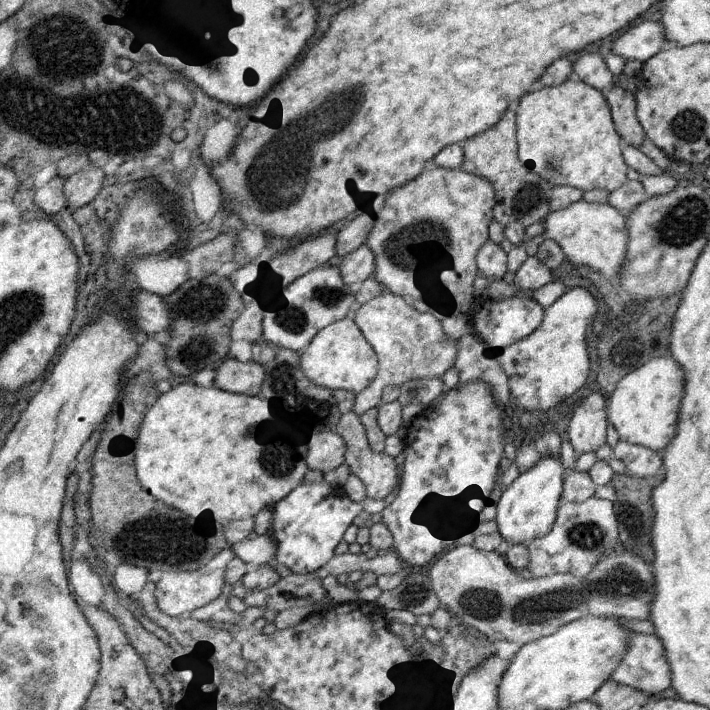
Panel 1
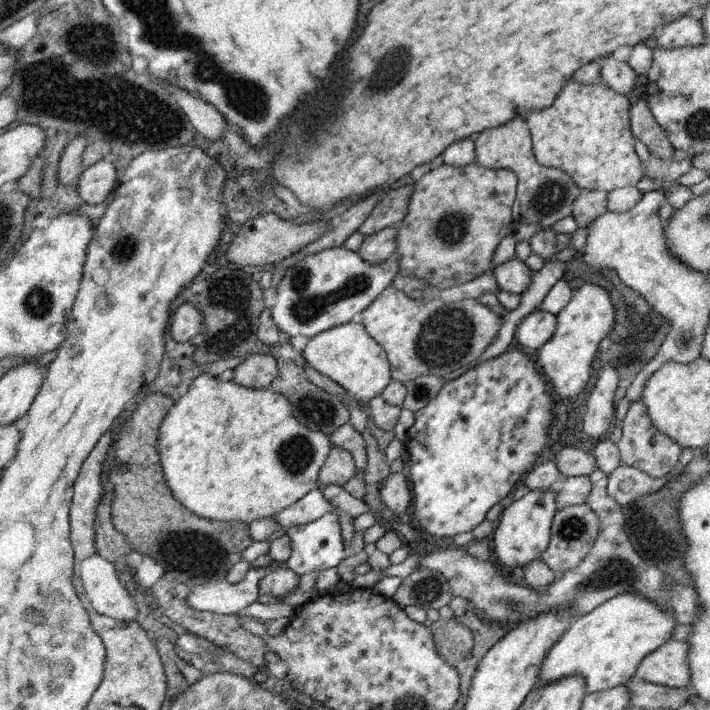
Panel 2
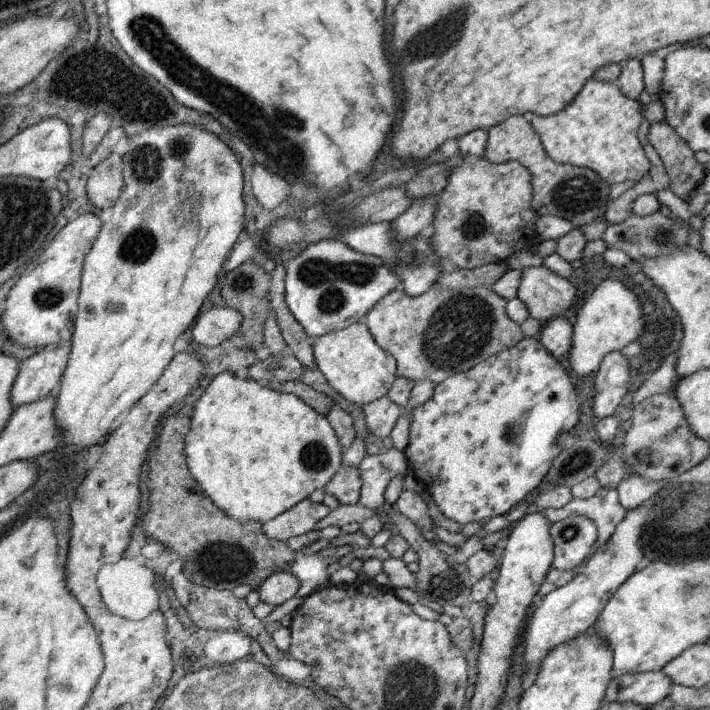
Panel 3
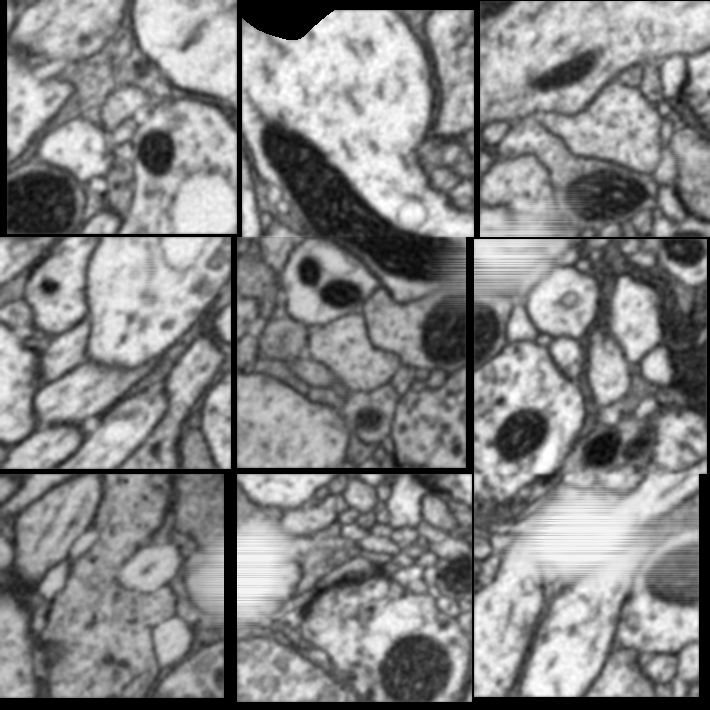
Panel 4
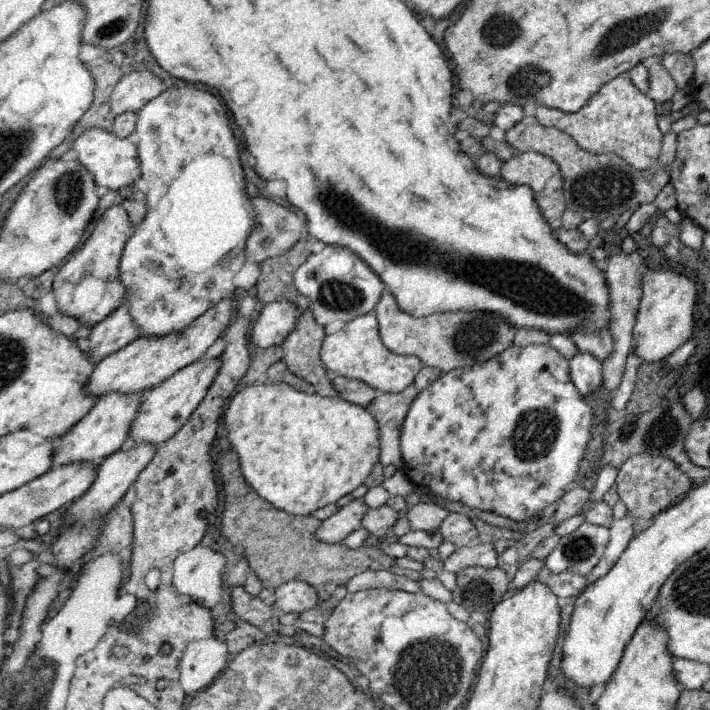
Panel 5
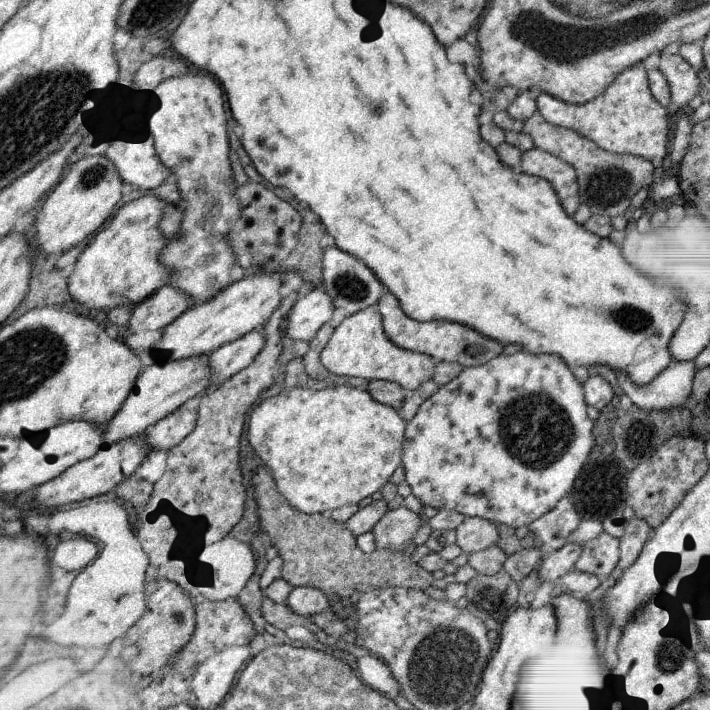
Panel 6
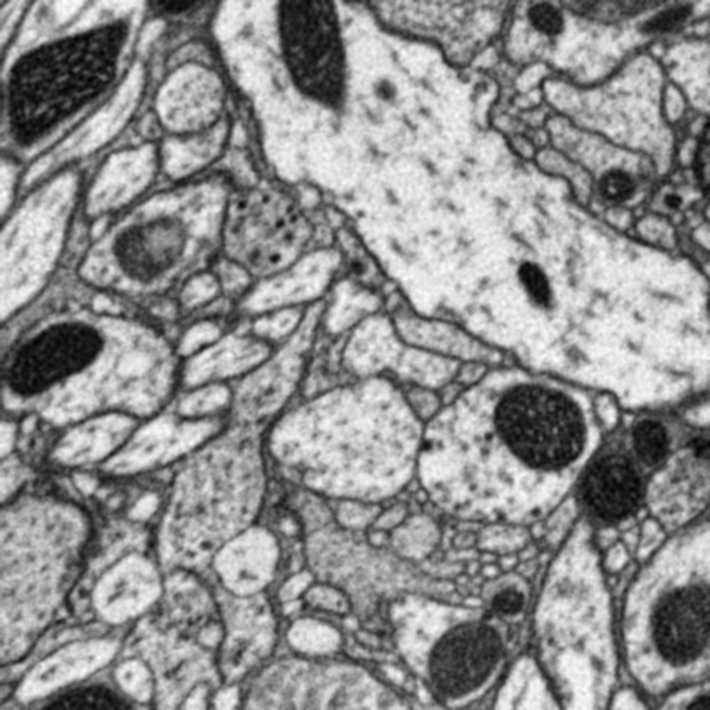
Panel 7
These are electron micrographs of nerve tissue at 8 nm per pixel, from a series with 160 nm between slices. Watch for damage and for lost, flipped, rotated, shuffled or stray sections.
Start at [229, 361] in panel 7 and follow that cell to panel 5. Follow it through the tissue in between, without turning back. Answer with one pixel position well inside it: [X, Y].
[105, 430]

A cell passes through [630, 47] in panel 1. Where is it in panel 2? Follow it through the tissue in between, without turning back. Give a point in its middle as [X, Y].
[685, 33]

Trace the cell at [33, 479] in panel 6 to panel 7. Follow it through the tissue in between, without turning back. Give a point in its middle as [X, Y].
[88, 444]

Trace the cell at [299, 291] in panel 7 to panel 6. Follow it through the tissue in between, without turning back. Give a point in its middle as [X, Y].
[237, 312]

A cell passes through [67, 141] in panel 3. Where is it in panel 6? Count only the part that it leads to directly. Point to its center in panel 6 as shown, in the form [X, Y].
[136, 158]

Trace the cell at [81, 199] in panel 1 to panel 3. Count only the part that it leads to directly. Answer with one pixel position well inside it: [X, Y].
[105, 187]

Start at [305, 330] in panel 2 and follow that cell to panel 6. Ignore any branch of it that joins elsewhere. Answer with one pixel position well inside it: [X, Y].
[353, 287]

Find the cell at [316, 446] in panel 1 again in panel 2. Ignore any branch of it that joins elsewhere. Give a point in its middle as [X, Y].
[340, 468]

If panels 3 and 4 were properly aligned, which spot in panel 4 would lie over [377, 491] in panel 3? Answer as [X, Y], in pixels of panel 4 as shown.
[375, 482]

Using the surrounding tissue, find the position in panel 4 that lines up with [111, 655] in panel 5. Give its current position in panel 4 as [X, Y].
[98, 642]

